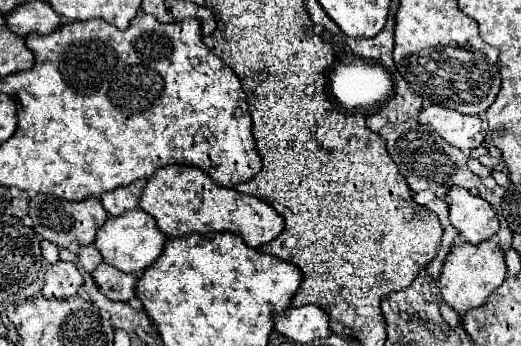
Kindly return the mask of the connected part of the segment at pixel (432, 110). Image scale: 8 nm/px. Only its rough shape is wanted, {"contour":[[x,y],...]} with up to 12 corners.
{"contour":[[428,106],[420,122],[470,152],[484,142],[482,120]]}

